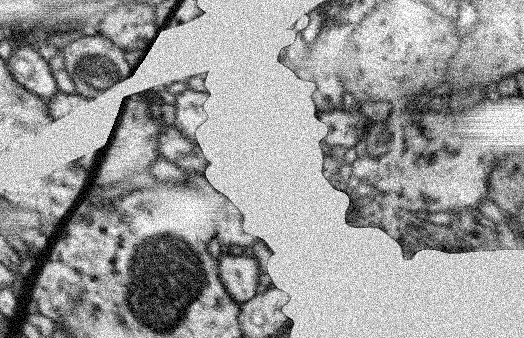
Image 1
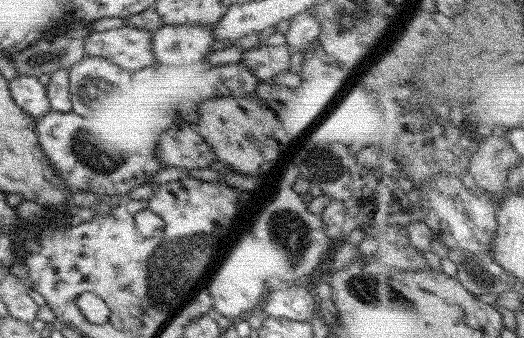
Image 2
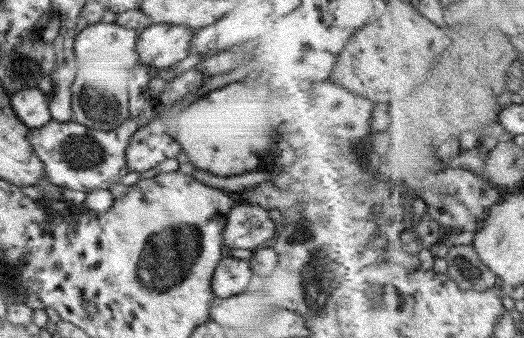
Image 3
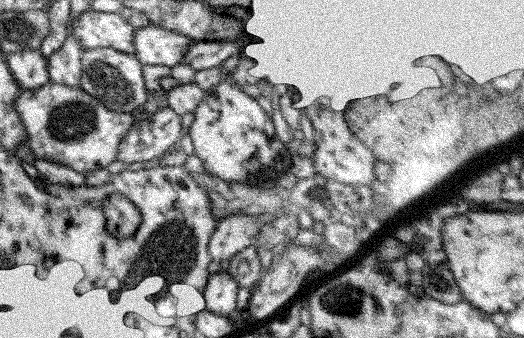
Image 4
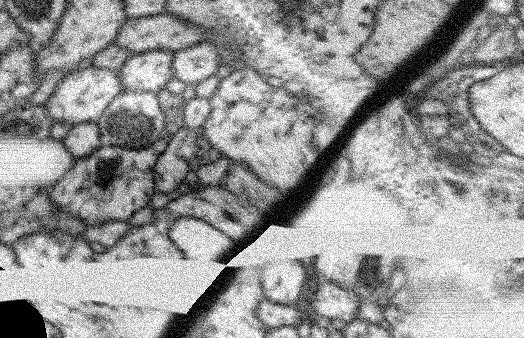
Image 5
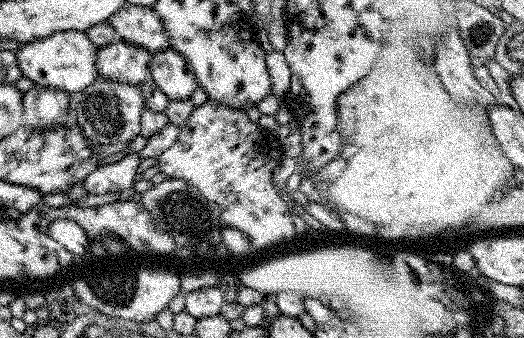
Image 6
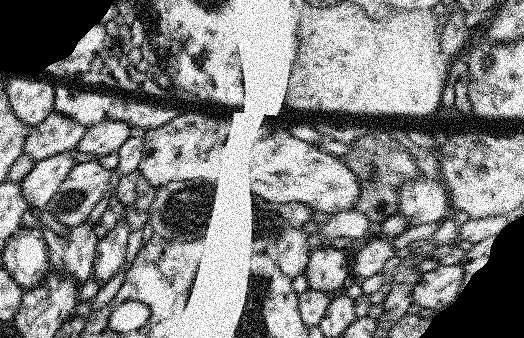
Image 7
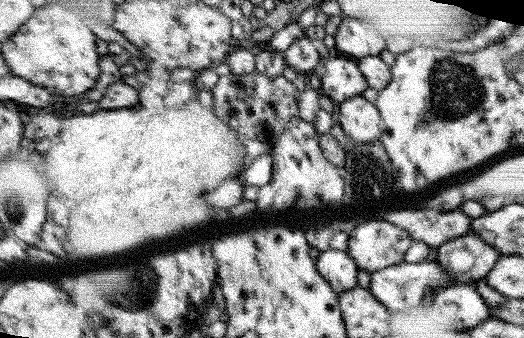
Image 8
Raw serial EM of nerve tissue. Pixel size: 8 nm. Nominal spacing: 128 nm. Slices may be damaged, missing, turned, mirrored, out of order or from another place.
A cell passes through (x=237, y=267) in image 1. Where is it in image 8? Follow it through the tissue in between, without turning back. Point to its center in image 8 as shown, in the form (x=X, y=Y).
(x=344, y=77)

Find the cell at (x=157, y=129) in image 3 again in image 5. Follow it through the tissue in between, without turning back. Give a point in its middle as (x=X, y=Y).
(x=171, y=167)

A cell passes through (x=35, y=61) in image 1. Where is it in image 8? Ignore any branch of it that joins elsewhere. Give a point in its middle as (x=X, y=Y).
(x=515, y=276)

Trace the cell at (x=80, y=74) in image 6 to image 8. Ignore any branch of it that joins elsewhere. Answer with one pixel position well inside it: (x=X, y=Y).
(x=460, y=307)

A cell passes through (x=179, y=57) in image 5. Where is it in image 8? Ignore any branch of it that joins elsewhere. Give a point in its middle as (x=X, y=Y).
(x=339, y=269)

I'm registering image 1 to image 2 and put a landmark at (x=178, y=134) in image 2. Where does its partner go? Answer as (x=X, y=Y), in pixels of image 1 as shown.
(x=154, y=126)

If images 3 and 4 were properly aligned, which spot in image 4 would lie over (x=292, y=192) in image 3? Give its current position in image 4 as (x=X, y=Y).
(x=290, y=199)

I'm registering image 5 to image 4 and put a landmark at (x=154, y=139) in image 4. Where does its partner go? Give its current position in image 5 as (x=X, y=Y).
(x=185, y=154)

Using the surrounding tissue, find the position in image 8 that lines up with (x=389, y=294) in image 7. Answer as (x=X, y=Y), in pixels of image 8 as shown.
(x=309, y=9)

